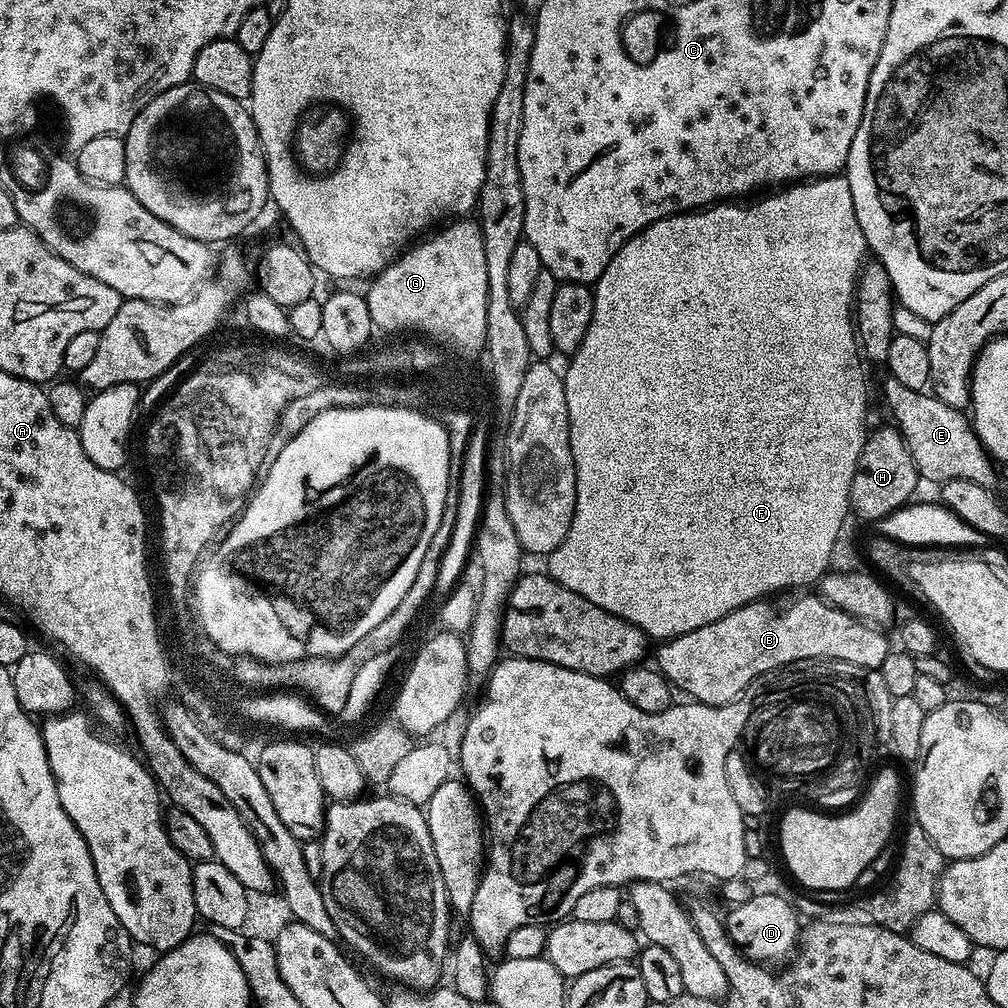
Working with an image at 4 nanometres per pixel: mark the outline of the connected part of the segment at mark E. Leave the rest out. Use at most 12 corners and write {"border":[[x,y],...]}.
{"border":[[883,379],[921,481],[992,486],[997,465],[961,409]]}

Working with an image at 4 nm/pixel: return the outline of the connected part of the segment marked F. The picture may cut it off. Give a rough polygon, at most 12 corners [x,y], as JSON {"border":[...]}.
{"border":[[847,175],[646,226],[547,575],[670,640],[829,571]]}

